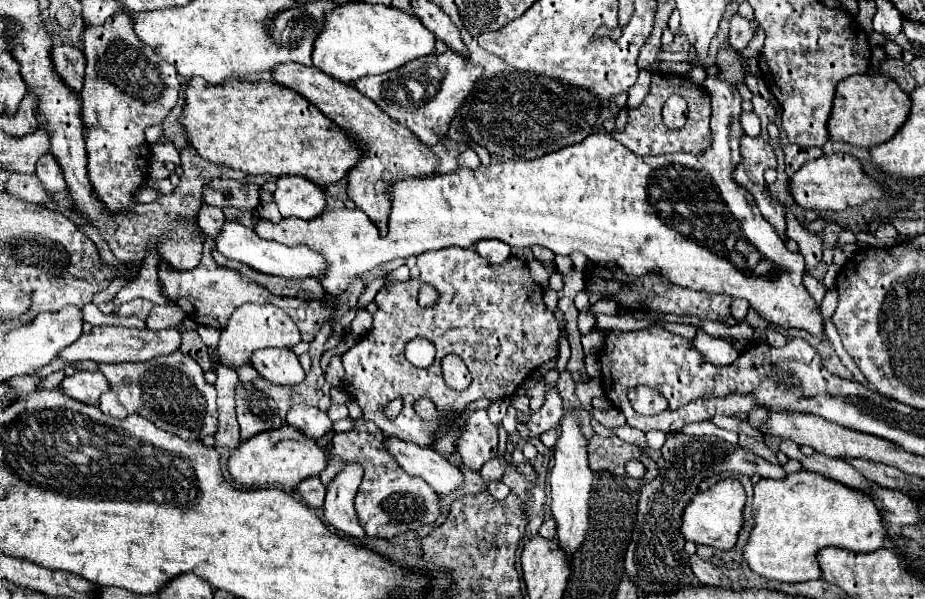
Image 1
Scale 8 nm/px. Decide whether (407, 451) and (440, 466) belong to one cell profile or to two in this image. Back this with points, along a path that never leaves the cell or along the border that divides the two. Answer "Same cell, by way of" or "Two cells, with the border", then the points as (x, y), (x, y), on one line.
Same cell, by way of (437, 466)

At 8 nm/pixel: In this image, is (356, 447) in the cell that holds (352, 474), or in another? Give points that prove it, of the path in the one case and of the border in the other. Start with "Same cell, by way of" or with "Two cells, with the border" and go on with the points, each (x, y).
Two cells, with the border (335, 472), (341, 471), (344, 465), (348, 463), (357, 463), (363, 467), (363, 481), (355, 496), (354, 507), (359, 524), (363, 527), (366, 537)

